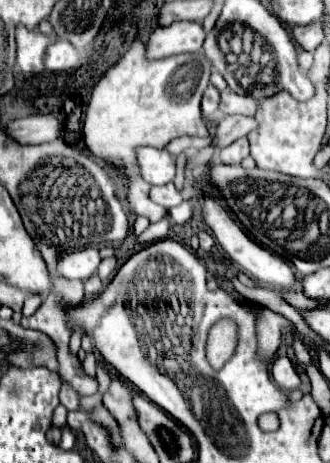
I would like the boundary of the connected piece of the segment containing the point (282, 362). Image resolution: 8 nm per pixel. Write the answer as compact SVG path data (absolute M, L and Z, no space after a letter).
M277 357L273 363L273 369L271 369L271 375L283 391L293 391L293 389L299 389L299 385L301 385L299 375L297 375L293 363L289 361L289 357Z

